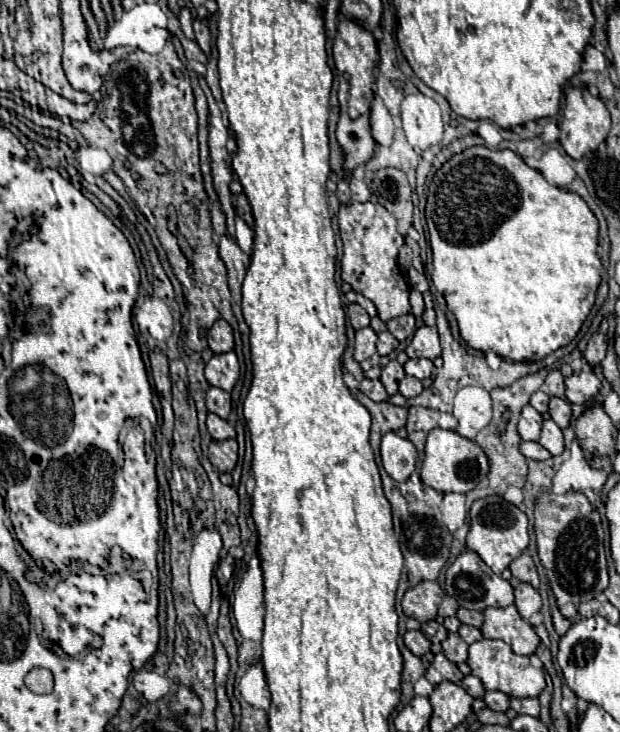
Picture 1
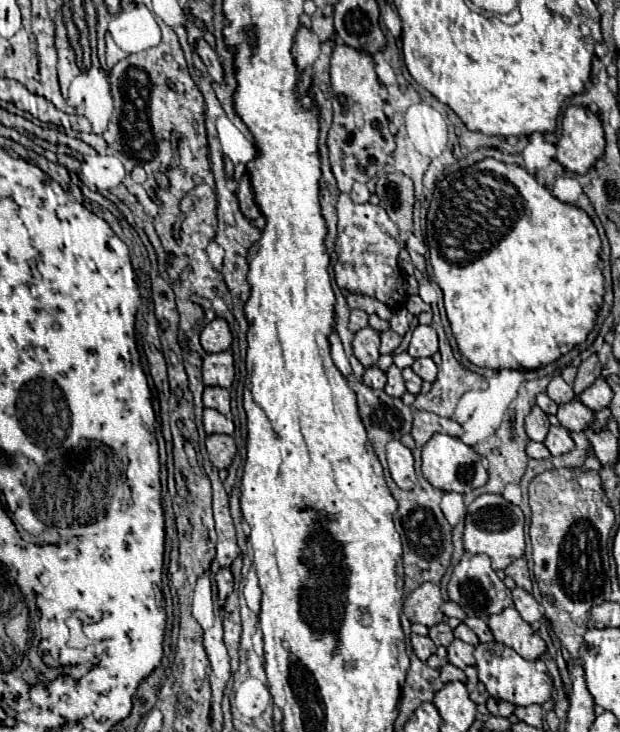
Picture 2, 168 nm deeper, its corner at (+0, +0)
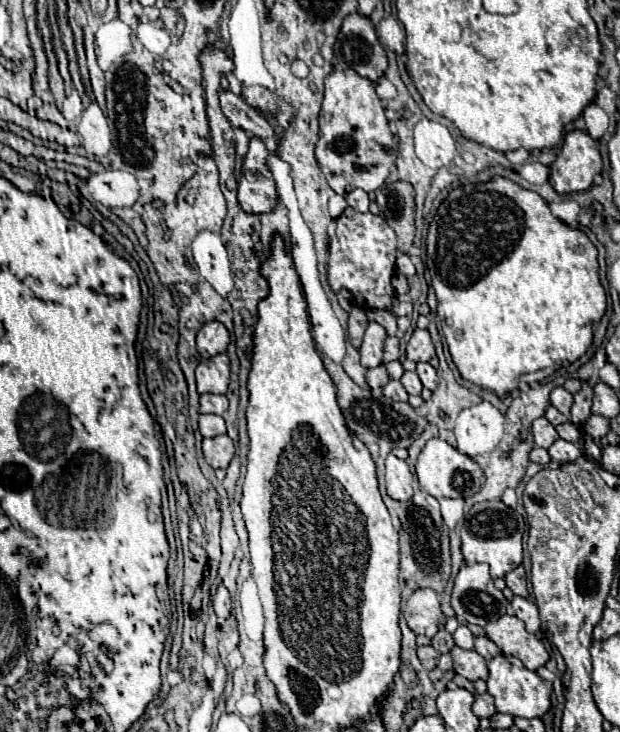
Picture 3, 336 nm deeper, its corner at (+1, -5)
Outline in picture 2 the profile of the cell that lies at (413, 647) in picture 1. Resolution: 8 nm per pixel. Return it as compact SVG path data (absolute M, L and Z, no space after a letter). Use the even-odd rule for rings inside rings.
M411 635L411 643L413 643L413 649L415 649L415 653L417 653L417 657L425 663L435 651L437 651L437 647L435 647L435 643L429 639L429 637L423 637L423 635Z

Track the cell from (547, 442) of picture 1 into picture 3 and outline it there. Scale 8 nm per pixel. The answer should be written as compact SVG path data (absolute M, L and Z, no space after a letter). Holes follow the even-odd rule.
M558 438L558 440L548 448L548 452L550 452L552 462L576 462L576 460L580 458L578 446L572 444L572 442L566 442L566 440L562 440L562 438Z

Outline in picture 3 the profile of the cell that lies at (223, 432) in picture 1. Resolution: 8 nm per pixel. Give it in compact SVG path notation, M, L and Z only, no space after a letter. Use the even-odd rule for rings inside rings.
M200 414L200 434L204 438L212 438L218 434L226 434L226 424L224 418L218 414Z

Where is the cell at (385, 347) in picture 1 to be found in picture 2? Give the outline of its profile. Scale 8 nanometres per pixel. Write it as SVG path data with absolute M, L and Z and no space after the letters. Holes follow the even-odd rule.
M383 331L381 333L381 353L393 353L401 343L401 337L395 333L395 331Z

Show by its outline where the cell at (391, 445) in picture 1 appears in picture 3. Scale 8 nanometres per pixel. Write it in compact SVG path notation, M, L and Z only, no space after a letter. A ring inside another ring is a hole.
M394 454L386 456L386 490L394 500L410 500L414 488L408 480L408 464L406 460L396 458Z

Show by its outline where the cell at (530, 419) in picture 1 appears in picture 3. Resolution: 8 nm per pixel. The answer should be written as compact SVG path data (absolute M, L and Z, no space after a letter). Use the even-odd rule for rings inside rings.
M536 418L534 420L534 424L532 424L532 436L534 436L536 446L542 446L542 448L550 448L552 442L558 438L554 426L546 418Z

